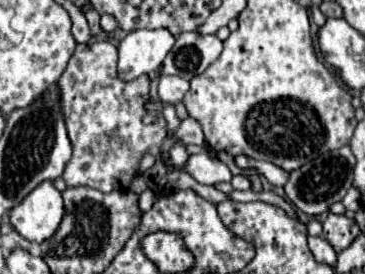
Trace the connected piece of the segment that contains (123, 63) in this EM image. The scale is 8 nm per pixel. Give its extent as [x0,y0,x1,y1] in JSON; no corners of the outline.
[119,29,175,81]

